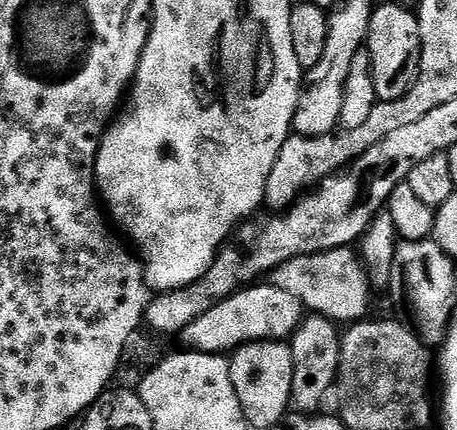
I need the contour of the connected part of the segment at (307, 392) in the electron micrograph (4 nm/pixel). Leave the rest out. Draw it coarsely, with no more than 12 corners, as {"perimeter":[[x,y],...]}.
{"perimeter":[[320,313],[289,338],[294,408],[314,414],[339,370],[341,329]]}

